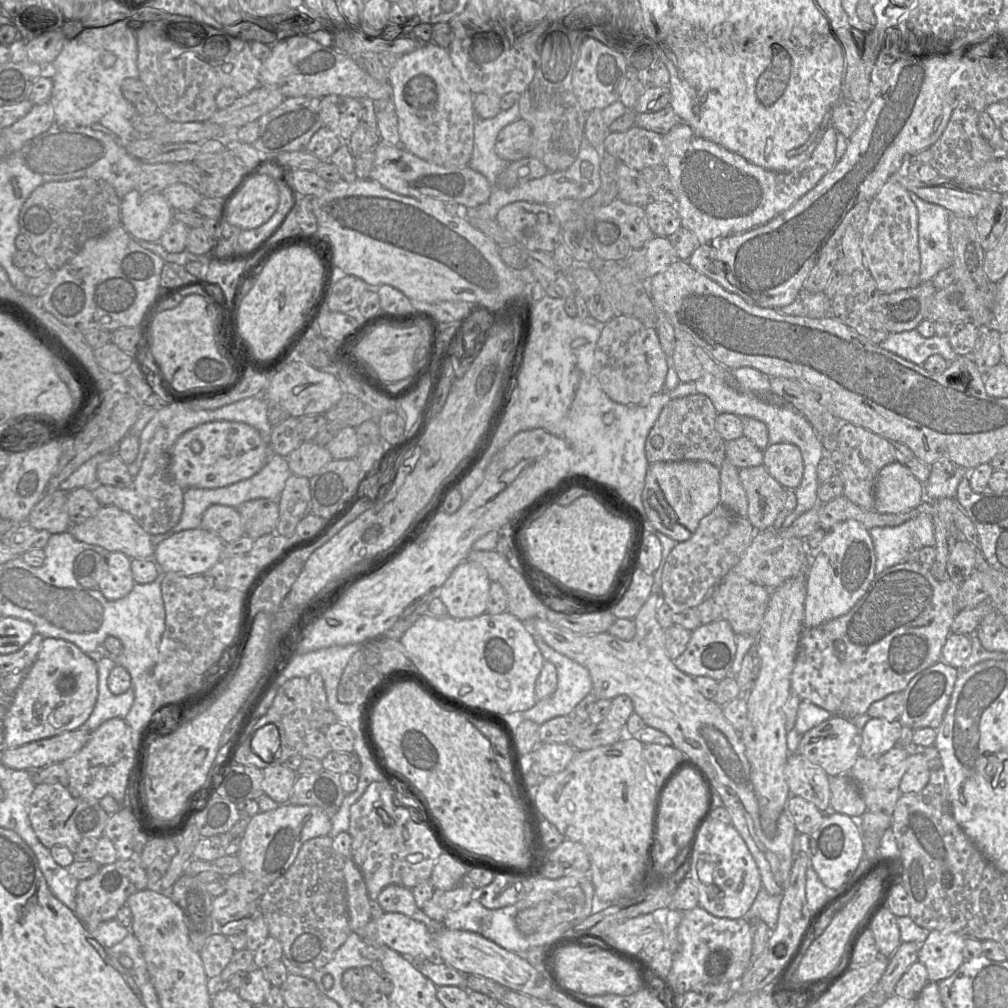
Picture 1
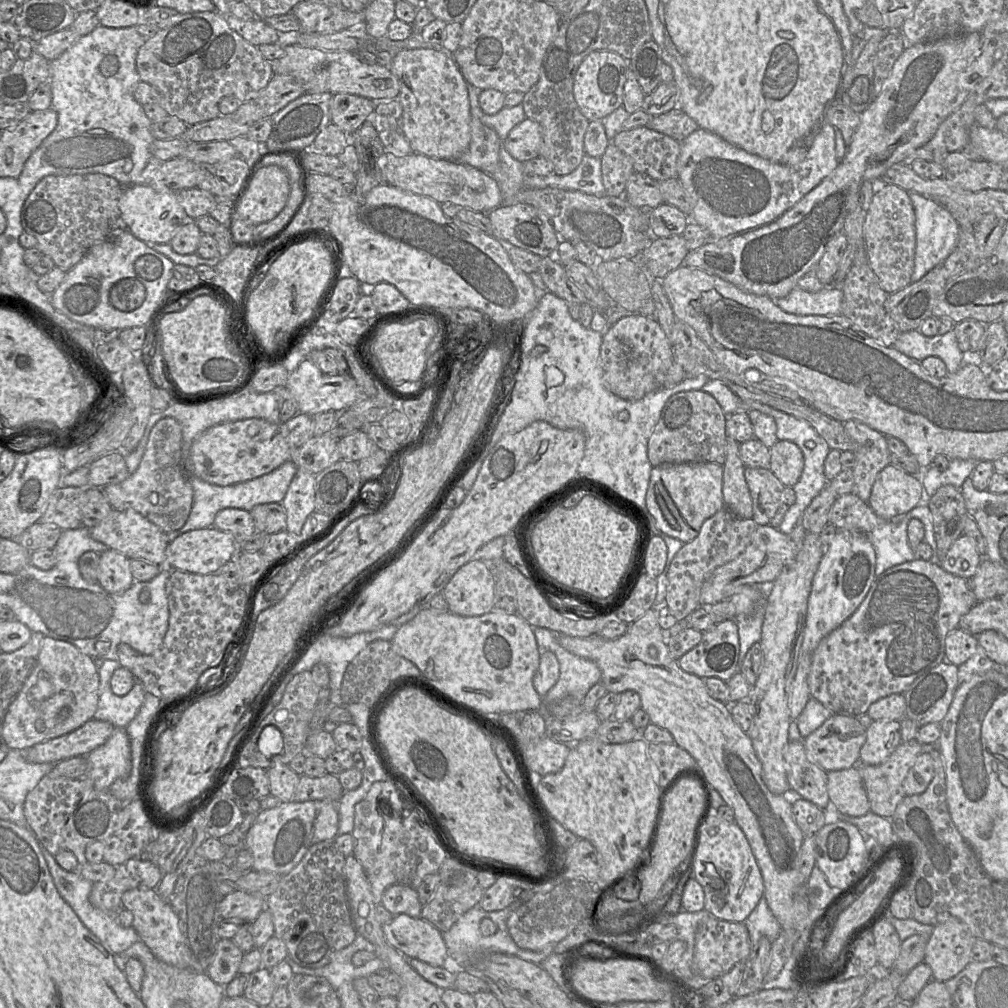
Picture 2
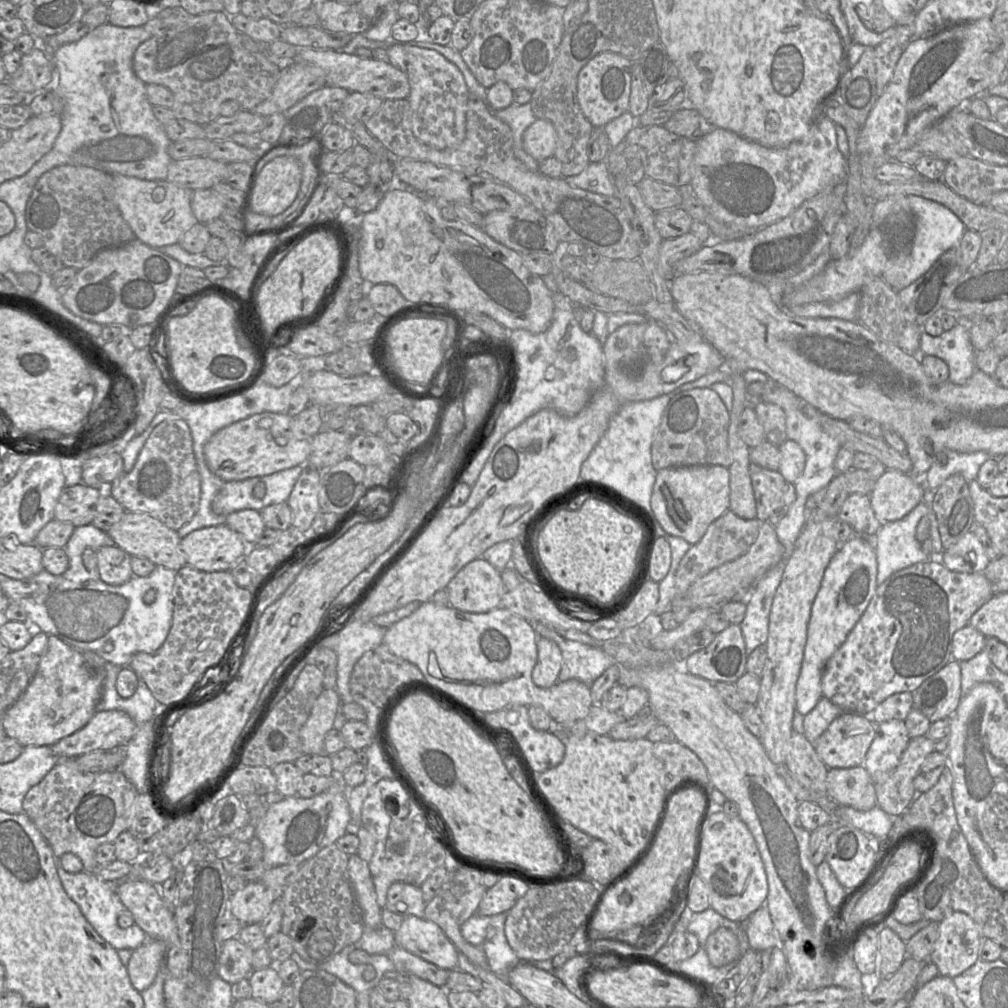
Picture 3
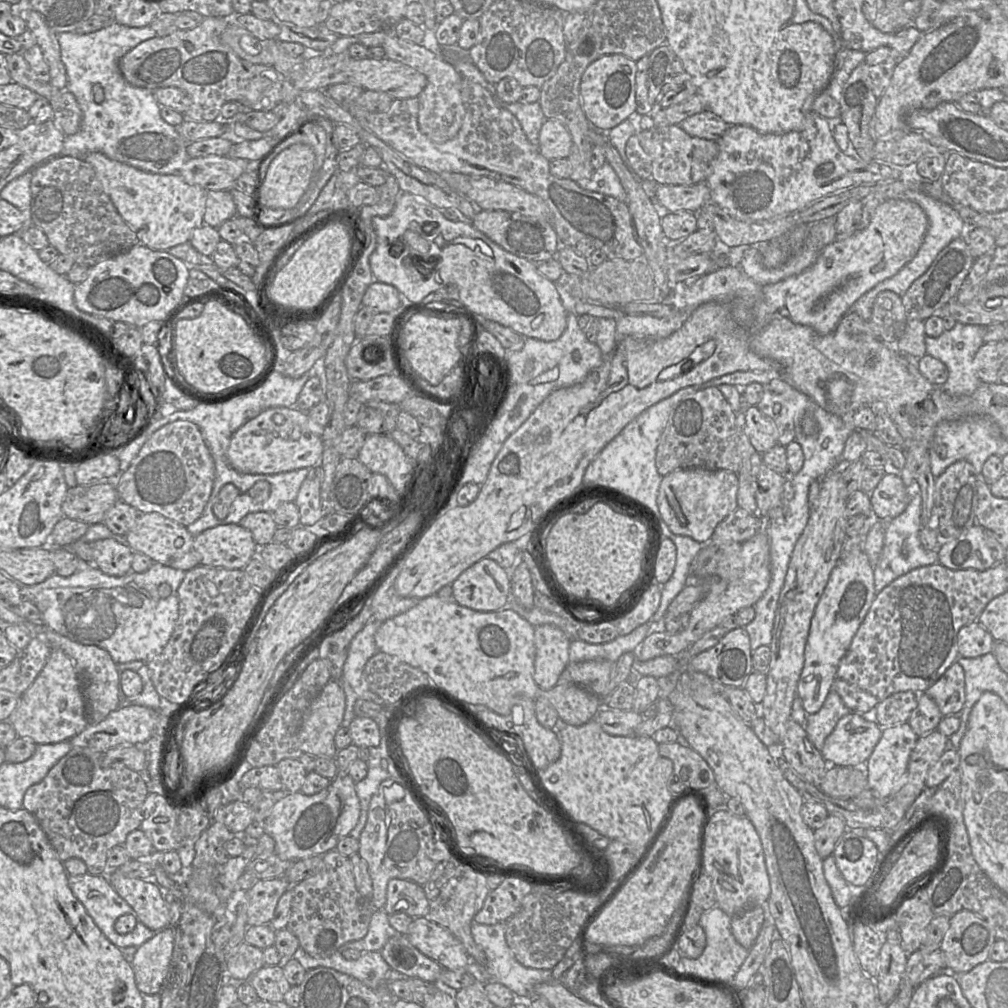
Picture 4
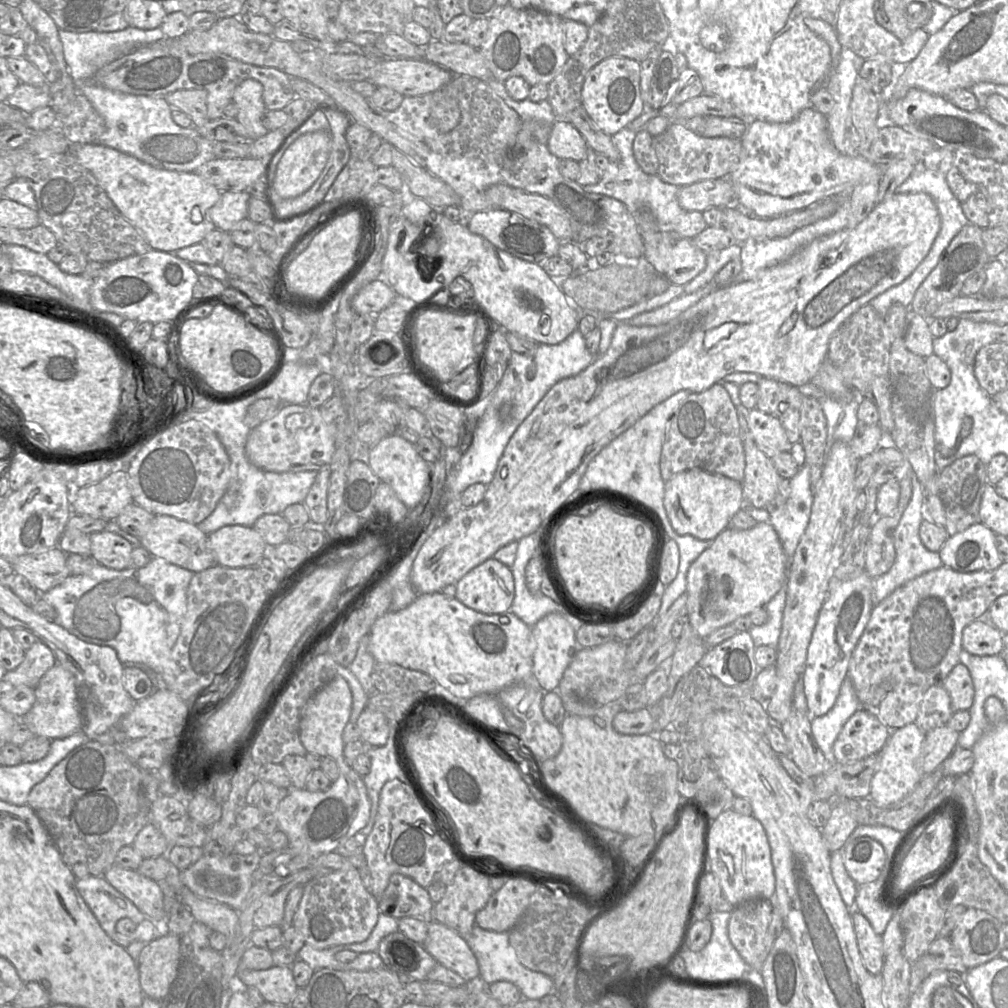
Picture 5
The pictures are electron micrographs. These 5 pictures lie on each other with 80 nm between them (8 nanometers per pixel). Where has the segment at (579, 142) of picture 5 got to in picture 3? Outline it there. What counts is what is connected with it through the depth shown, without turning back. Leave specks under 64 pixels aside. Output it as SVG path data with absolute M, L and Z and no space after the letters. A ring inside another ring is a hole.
M536 119L523 133L523 148L535 160L554 156L557 134L553 124L546 119Z

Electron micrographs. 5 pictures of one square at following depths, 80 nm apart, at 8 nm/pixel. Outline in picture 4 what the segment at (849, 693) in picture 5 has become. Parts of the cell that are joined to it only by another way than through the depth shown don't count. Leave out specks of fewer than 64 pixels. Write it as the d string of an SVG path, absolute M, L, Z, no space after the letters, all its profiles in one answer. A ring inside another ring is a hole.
M834 690L827 695L821 709L808 714L805 723L805 731L809 740L821 751L825 739L832 733L838 721L852 712Z

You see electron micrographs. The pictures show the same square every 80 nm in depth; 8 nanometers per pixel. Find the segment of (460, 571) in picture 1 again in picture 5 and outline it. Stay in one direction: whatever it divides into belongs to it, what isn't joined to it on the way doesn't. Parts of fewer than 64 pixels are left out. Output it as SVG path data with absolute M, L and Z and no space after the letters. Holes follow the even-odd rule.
M493 557L473 568L456 584L455 598L484 614L509 611L514 596L511 568Z

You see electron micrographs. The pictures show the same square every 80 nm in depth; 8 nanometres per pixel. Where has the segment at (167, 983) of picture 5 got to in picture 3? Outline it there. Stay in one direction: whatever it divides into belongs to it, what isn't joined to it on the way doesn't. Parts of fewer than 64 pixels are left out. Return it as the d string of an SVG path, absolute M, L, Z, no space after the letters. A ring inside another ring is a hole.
M148 939L133 950L127 965L133 987L142 992L155 980L159 970L165 966L168 946L161 940Z

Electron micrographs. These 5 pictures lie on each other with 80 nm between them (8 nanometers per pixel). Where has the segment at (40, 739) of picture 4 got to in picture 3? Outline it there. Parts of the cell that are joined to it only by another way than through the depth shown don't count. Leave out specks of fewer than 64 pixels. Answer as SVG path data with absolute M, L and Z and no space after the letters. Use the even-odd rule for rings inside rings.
M48 635L47 650L39 662L38 669L29 683L28 687L21 695L21 697L5 712L1 719L2 726L6 733L6 737L13 738L17 740L22 746L52 746L62 738L72 735L76 731L83 728L90 719L94 716L95 712L98 710L98 702L101 699L101 680L97 674L95 674L85 663L82 652L66 644L59 638L53 635Z

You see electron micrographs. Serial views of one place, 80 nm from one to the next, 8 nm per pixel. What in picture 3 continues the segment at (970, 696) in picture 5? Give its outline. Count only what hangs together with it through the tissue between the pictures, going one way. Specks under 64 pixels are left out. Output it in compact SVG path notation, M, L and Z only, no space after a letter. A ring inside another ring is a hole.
M951 660L911 693L912 708L919 710L931 723L951 717L962 698L959 662Z

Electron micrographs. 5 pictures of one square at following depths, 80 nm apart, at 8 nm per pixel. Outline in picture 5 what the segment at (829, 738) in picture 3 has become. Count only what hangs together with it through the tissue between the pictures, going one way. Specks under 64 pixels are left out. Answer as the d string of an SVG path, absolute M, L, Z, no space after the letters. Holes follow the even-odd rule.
M859 708L844 724L833 744L835 761L847 764L878 753L890 733L877 715Z

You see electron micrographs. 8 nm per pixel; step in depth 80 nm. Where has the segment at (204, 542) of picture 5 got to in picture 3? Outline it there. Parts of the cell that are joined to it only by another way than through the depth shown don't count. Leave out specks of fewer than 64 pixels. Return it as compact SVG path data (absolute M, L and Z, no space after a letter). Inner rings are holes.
M125 511L121 519L107 531L107 534L113 539L115 545L131 556L147 558L155 565L174 571L187 565L186 557L180 548L181 537L178 532L147 513Z

